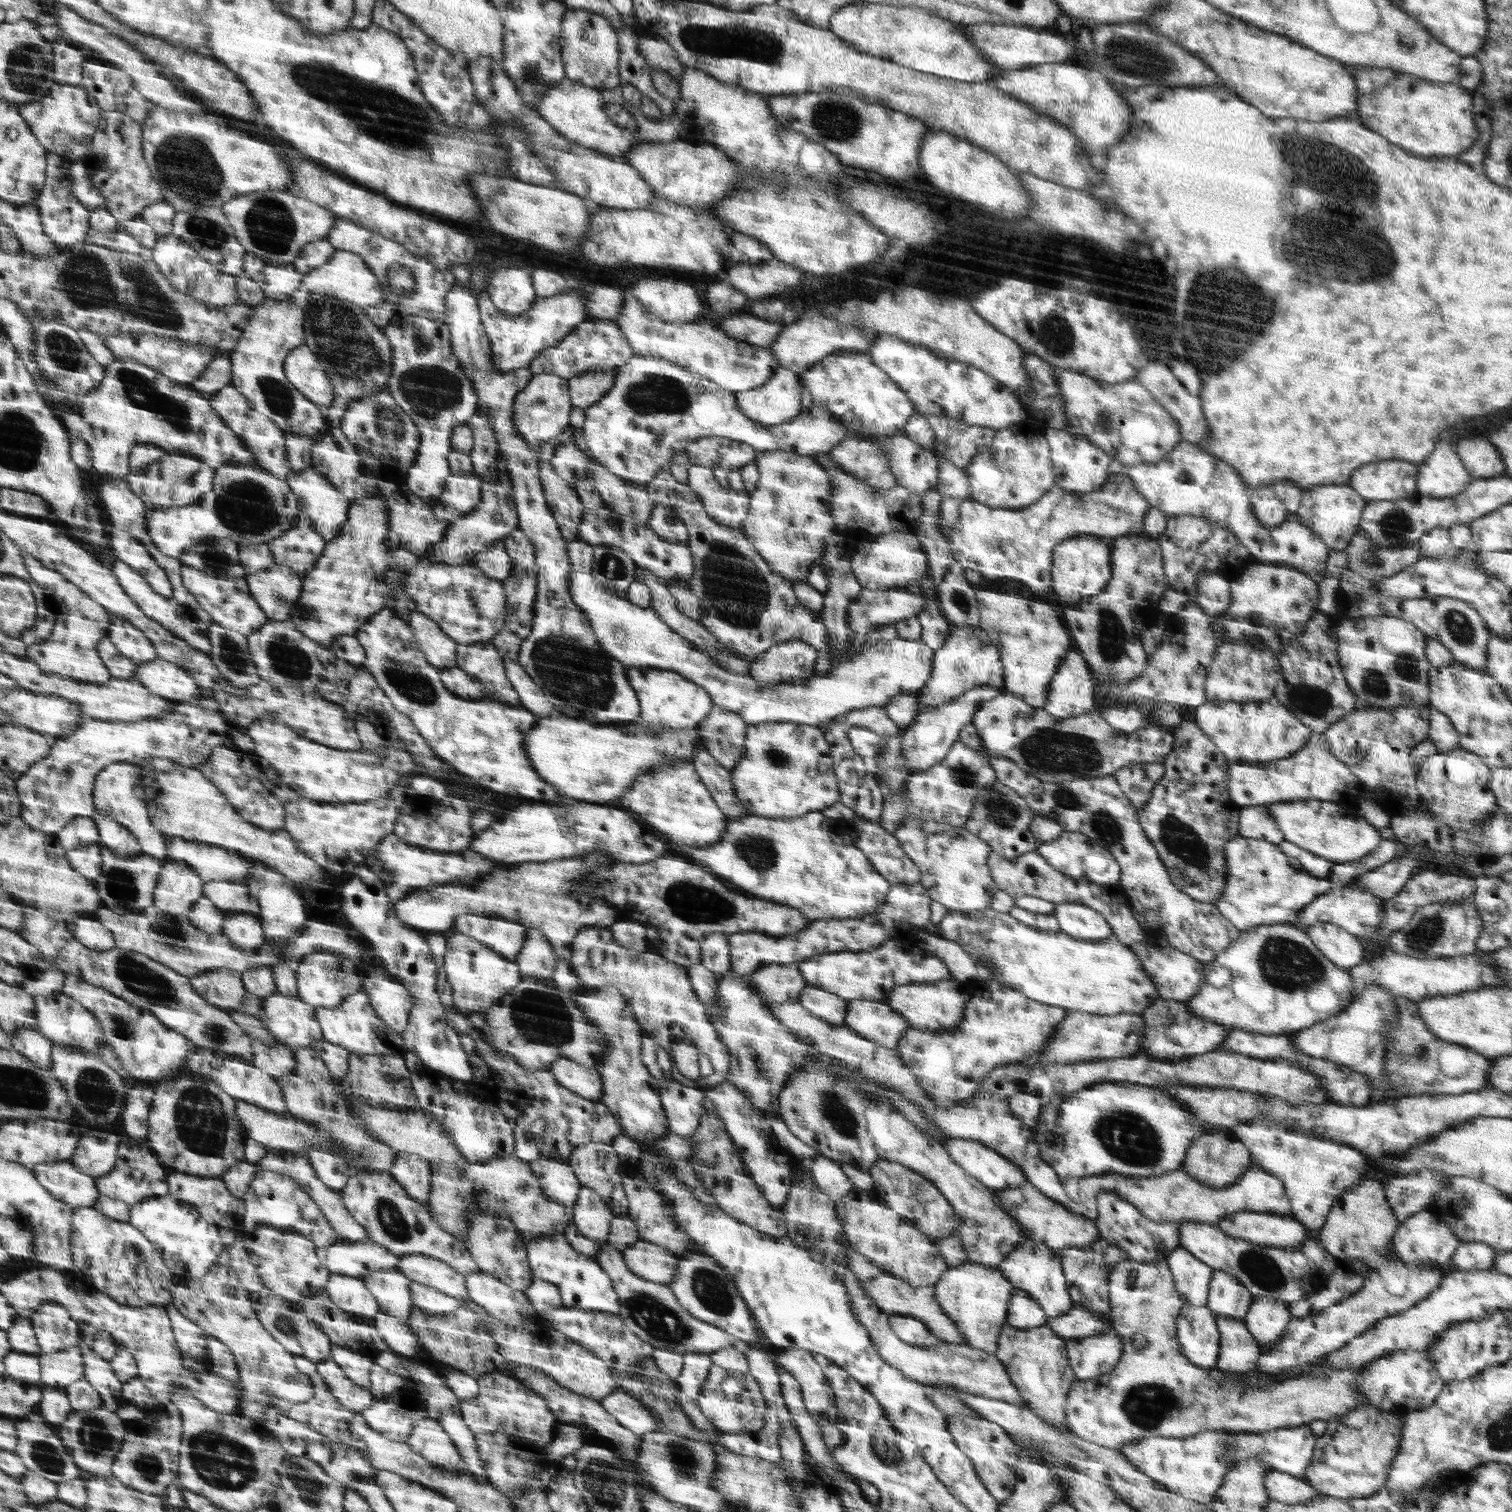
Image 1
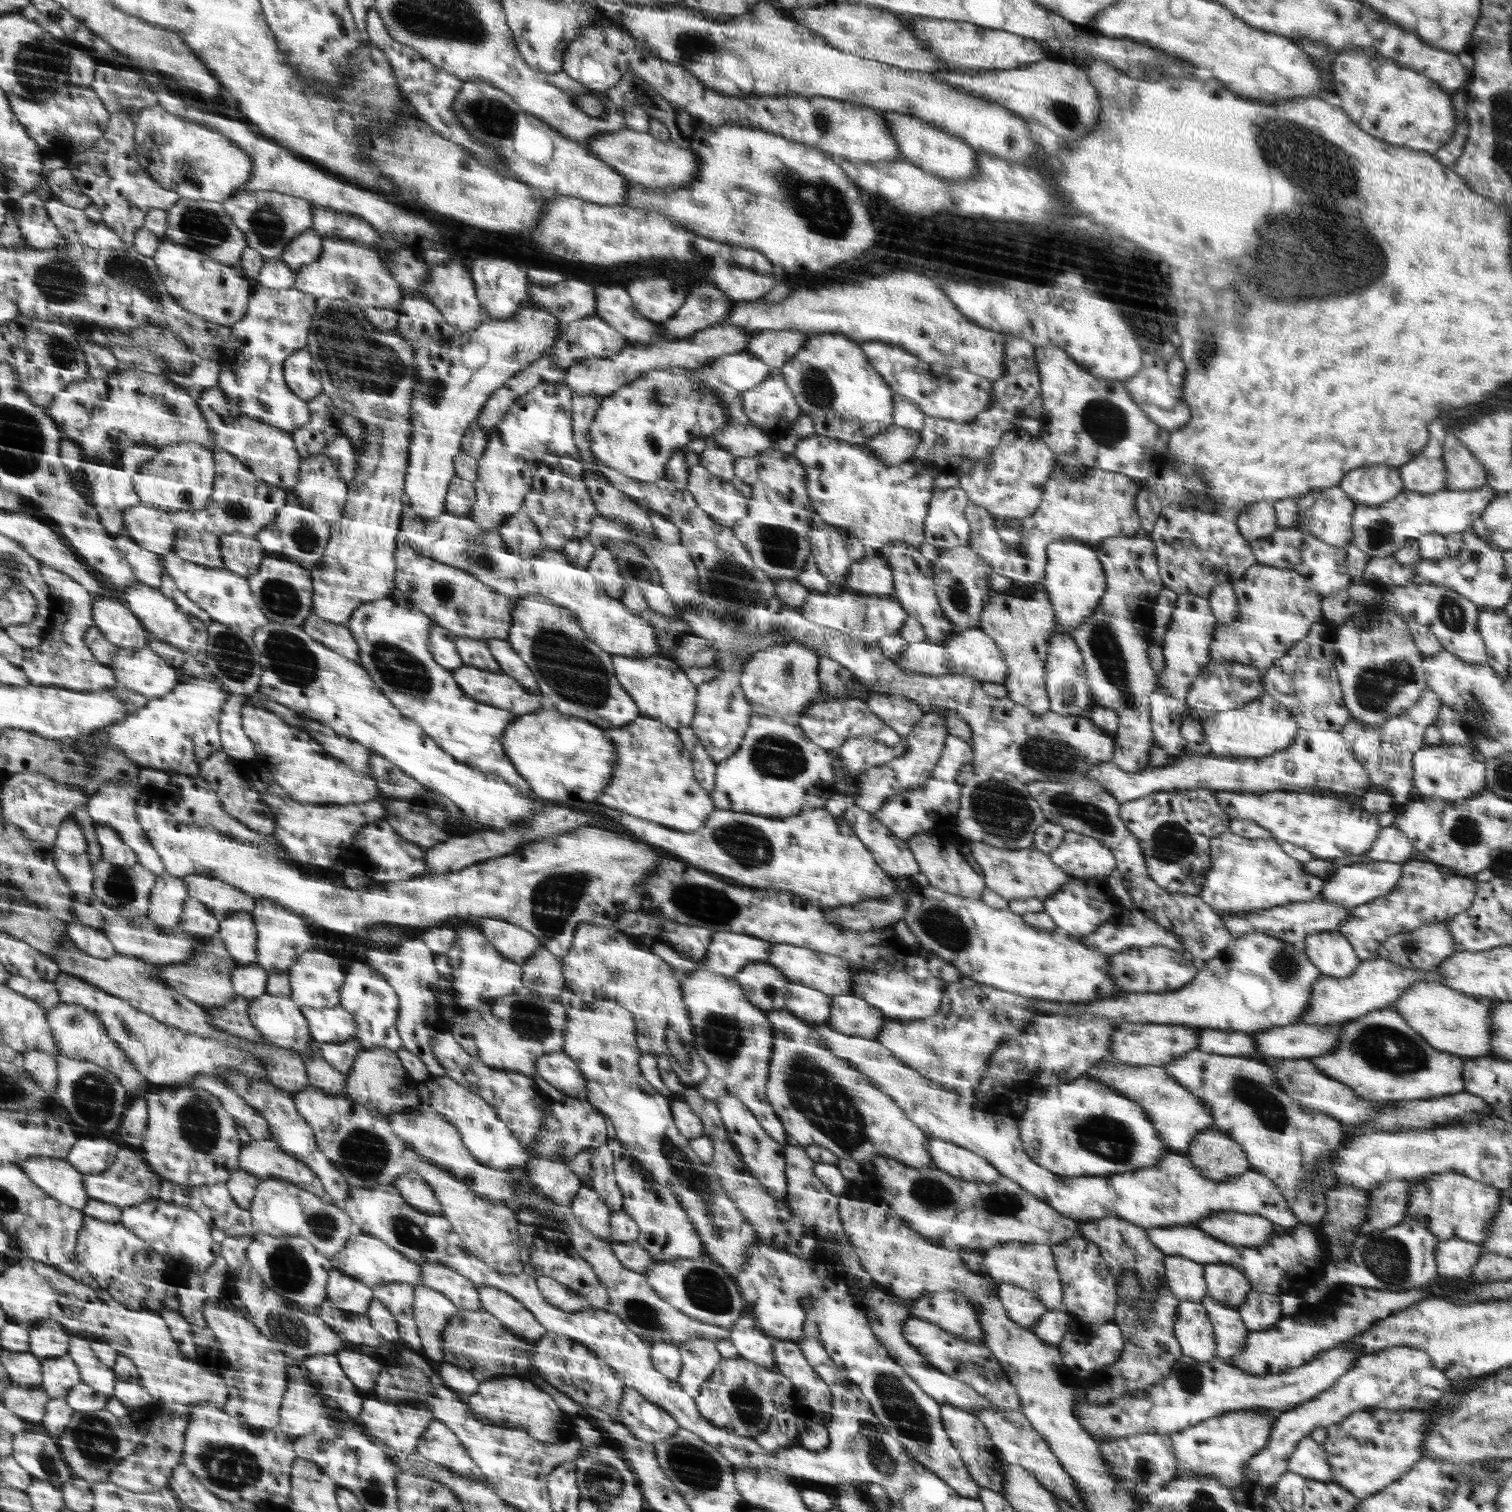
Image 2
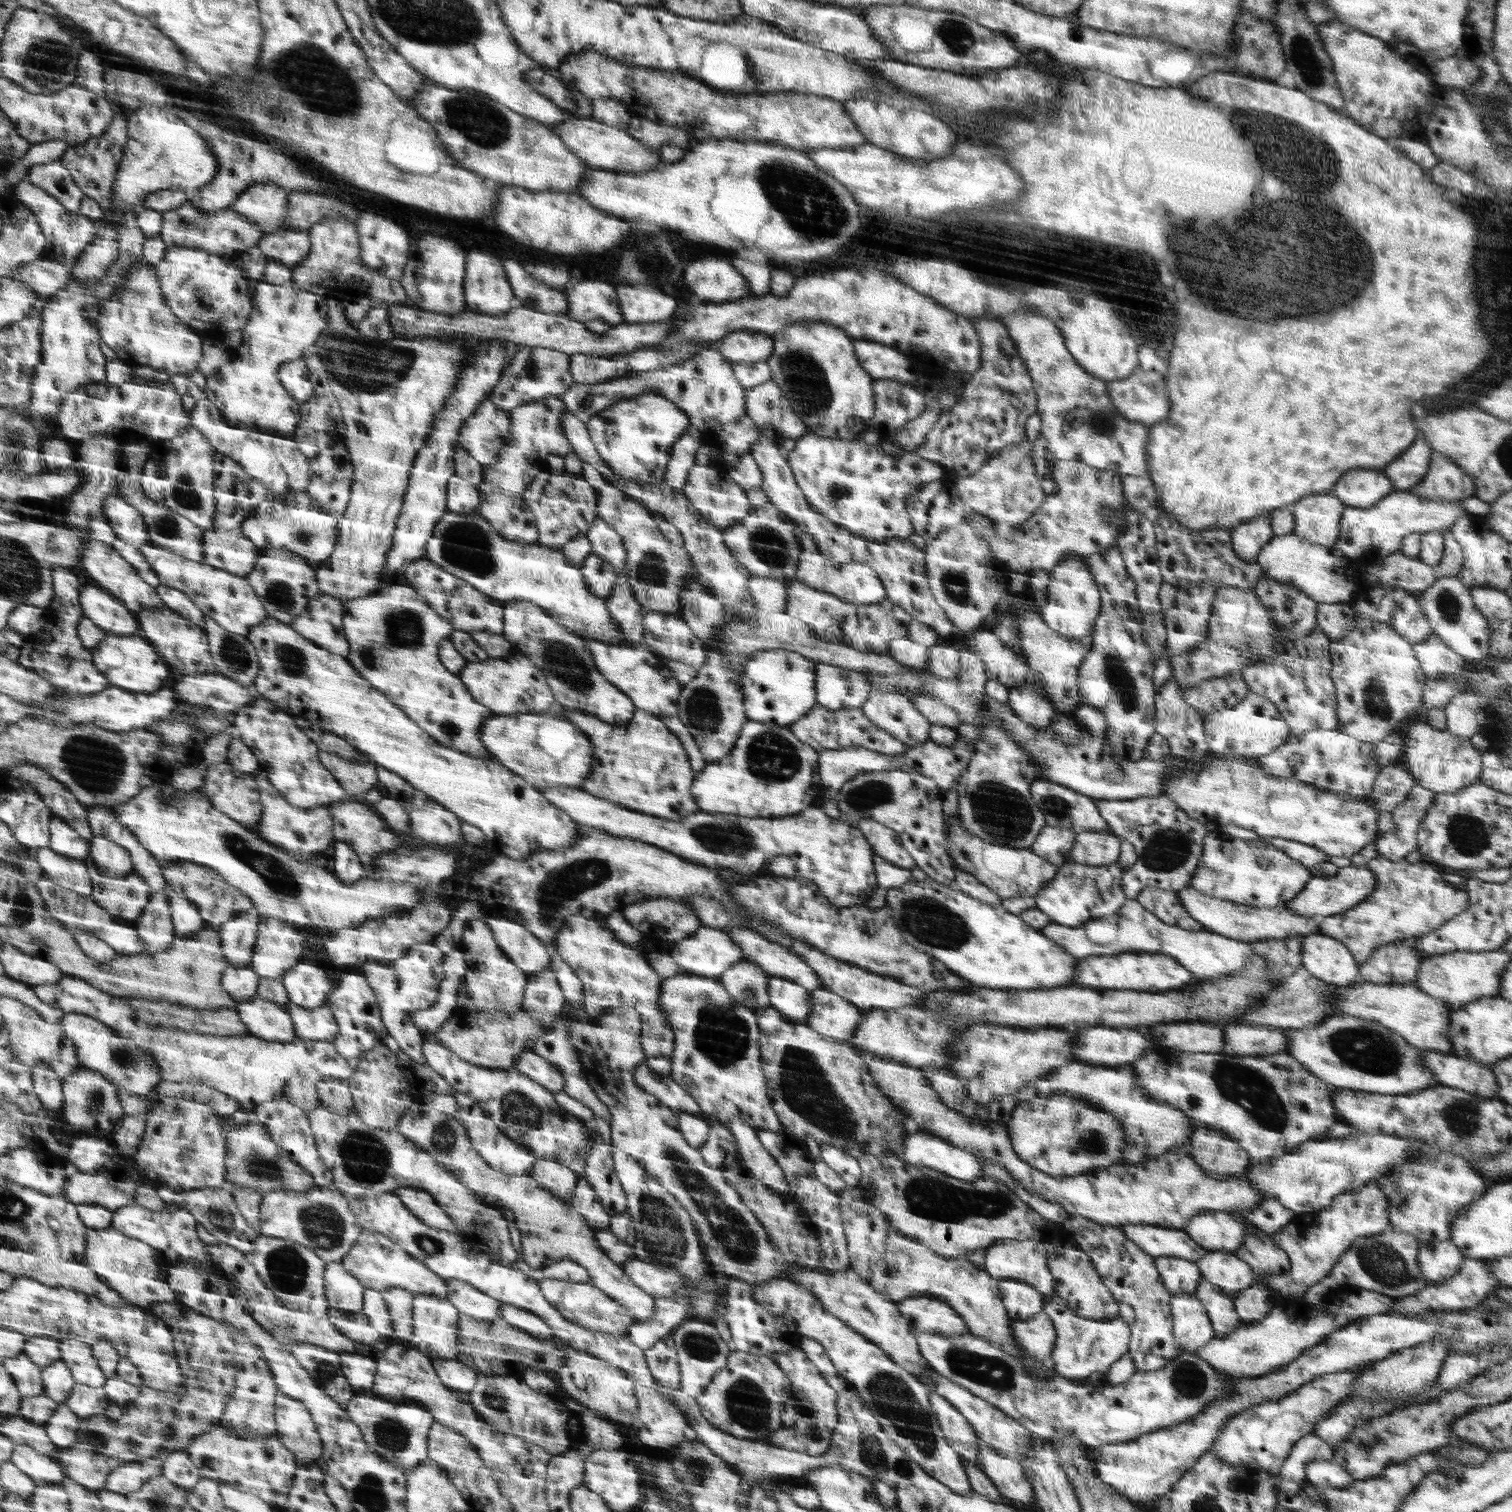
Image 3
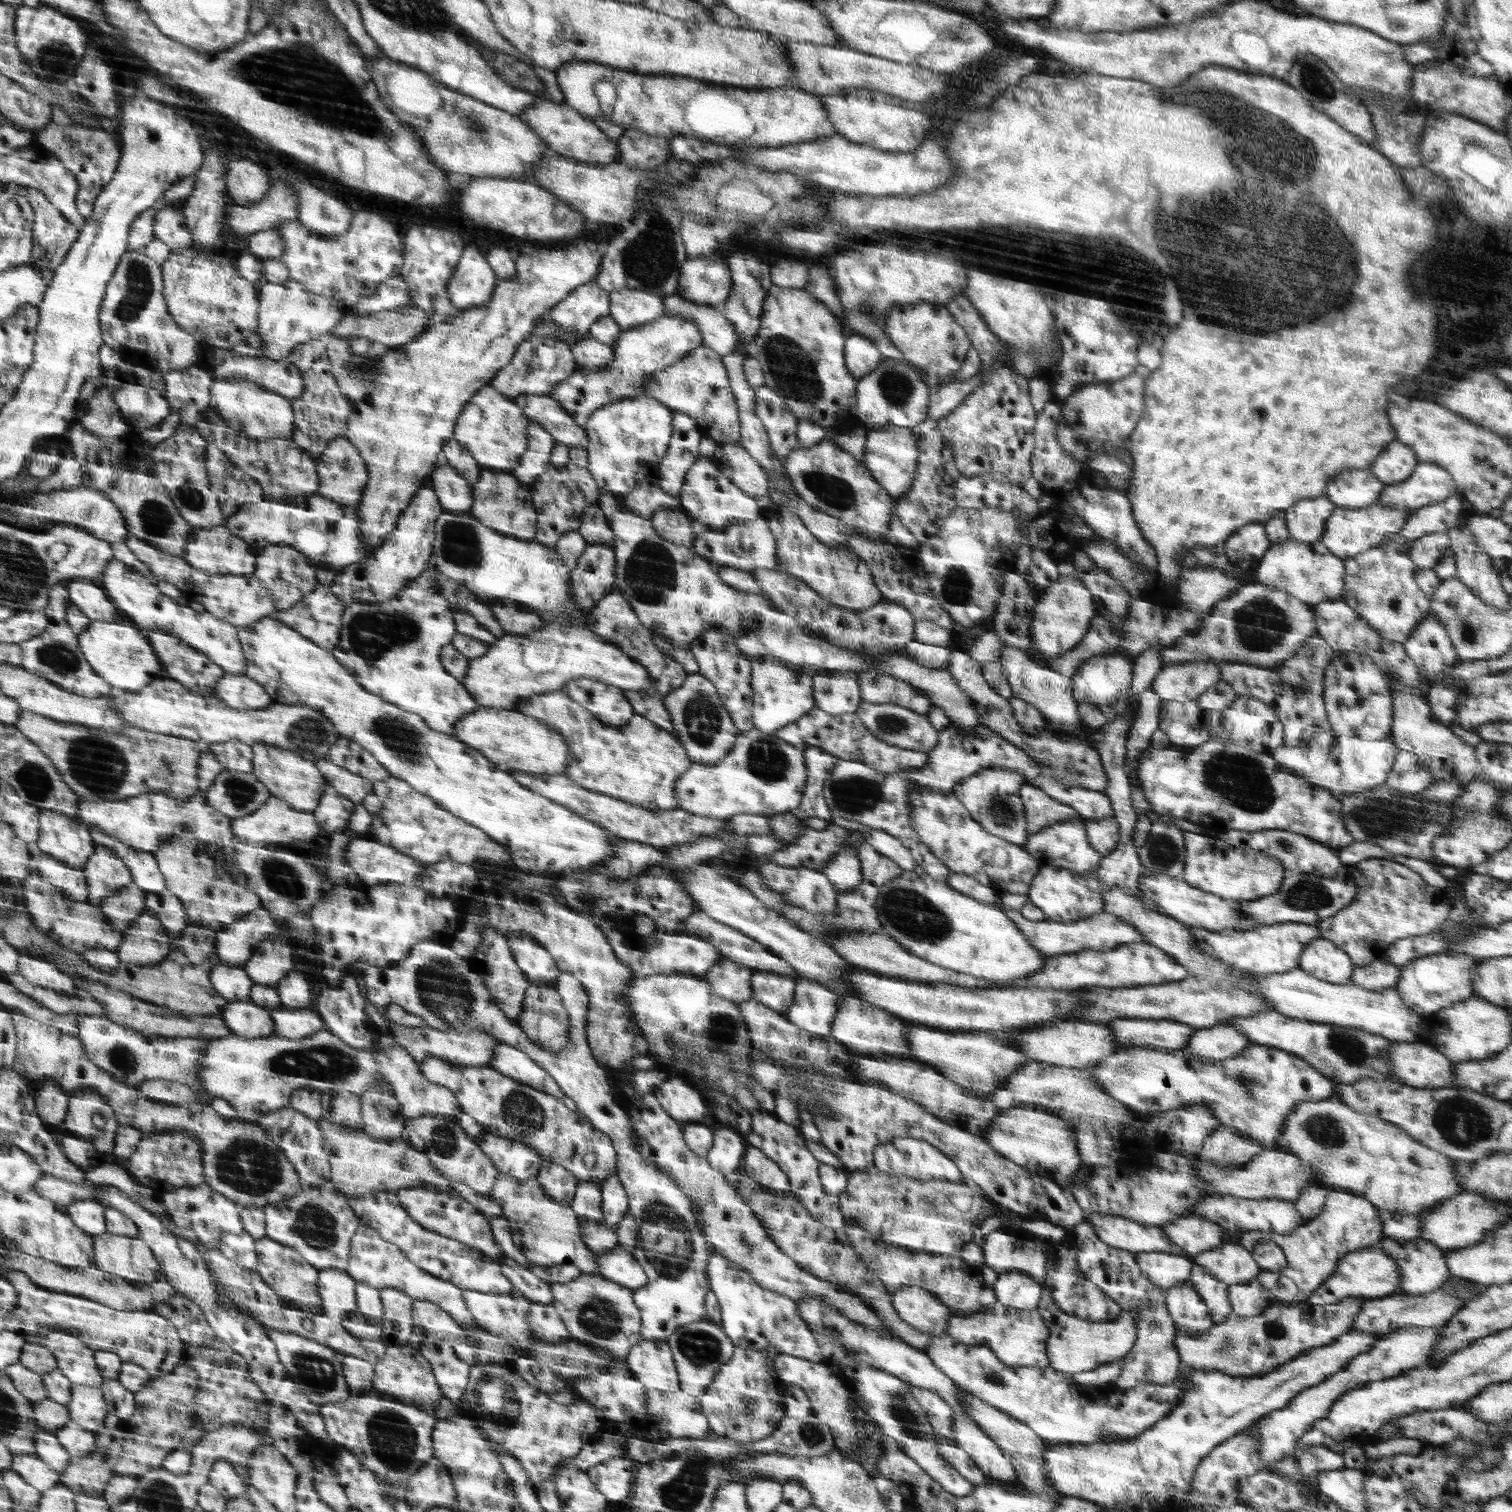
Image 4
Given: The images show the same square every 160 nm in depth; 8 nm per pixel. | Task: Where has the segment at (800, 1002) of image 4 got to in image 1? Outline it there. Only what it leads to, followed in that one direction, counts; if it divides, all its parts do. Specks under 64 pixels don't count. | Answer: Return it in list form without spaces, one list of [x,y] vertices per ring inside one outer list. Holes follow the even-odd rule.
[[[864,999],[849,1002],[844,1023],[864,1038],[891,1049],[895,1049],[902,1034],[912,1028],[902,1015],[885,1003]]]

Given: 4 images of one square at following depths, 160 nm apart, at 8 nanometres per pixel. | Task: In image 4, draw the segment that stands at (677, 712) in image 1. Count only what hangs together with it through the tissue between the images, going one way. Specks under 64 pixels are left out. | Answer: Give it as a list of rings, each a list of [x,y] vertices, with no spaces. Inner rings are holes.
[[[546,622],[533,633],[507,633],[497,639],[481,658],[469,660],[464,685],[480,707],[512,711],[522,699],[560,691],[569,680],[575,678],[592,678],[624,691],[640,691],[656,698],[664,697],[653,688],[649,677],[650,672],[642,664],[630,659],[620,647],[606,642],[595,631]]]

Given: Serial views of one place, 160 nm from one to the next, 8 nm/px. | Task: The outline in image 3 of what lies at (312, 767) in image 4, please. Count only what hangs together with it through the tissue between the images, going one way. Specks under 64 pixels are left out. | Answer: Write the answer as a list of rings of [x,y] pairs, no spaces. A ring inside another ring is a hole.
[[[257,693],[257,700],[233,714],[233,723],[239,738],[257,756],[259,770],[267,786],[281,794],[293,806],[316,808],[333,802],[346,802],[352,798],[346,794],[344,786],[336,782],[334,775],[324,765],[321,747],[316,746],[308,736],[304,736],[294,720],[282,712],[268,698]]]

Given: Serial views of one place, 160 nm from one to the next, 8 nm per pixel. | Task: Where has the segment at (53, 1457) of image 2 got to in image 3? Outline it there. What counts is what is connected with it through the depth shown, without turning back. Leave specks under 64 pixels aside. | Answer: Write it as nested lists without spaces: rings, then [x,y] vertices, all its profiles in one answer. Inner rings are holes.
[[[27,1444],[18,1446],[12,1462],[26,1474],[30,1474],[38,1484],[56,1484],[66,1478],[66,1472],[58,1460],[40,1454]]]

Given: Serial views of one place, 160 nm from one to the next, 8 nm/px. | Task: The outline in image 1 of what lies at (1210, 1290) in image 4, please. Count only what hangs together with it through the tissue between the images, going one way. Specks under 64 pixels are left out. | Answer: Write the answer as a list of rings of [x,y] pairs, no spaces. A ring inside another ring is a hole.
[[[1215,1313],[1220,1352],[1216,1368],[1227,1373],[1254,1371],[1261,1355],[1259,1342],[1242,1320]]]

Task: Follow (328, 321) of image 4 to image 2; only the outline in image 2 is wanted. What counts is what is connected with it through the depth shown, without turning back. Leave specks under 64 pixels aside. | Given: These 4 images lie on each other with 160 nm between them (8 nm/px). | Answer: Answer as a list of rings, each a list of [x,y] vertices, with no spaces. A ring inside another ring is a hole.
[[[255,286],[249,300],[247,313],[240,322],[231,328],[232,337],[226,347],[219,386],[226,392],[226,400],[236,410],[244,412],[250,418],[270,425],[280,426],[280,430],[296,430],[296,426],[305,425],[312,416],[308,402],[294,394],[286,384],[284,364],[297,350],[304,349],[309,342],[310,325],[317,310],[317,298],[292,286],[287,289],[269,289]]]

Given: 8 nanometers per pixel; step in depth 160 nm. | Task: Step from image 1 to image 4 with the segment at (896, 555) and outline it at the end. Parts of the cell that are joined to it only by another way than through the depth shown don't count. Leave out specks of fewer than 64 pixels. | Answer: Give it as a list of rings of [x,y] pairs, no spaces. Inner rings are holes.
[[[772,503],[768,508],[760,509],[760,515],[770,524],[770,531],[776,537],[779,571],[801,578],[806,586],[812,587],[822,599],[836,607],[866,610],[884,600],[864,560],[852,551],[822,545],[794,511]]]

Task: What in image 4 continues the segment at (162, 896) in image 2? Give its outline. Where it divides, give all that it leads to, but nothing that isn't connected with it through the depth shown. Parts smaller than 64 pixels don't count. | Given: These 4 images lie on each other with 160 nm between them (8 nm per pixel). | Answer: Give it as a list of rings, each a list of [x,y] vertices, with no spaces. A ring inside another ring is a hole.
[[[152,910],[143,916],[126,932],[126,940],[116,950],[121,962],[152,966],[166,960],[172,950],[172,938],[160,918],[154,918],[157,915]]]

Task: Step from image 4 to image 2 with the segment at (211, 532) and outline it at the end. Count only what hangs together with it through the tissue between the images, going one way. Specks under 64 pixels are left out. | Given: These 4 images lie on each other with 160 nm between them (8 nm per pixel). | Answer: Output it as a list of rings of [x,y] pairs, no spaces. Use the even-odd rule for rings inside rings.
[[[228,534],[222,537],[222,545],[226,570],[245,578],[256,573],[268,556],[256,538],[246,534]]]

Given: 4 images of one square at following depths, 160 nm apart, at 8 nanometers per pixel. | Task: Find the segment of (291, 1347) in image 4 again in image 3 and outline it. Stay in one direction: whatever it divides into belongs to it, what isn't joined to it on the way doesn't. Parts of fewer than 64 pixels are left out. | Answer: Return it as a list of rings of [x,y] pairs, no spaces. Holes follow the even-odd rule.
[[[294,1344],[290,1352],[320,1388],[328,1388],[326,1394],[334,1396],[338,1404],[344,1406],[350,1402],[350,1398],[354,1398],[349,1379],[342,1376],[344,1370],[340,1368],[340,1358],[336,1352],[312,1344]]]

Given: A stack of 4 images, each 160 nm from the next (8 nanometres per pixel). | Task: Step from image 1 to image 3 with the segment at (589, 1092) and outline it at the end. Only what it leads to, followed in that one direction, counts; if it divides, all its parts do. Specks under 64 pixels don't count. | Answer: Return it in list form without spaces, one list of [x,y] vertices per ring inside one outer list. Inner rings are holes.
[[[526,1052],[518,1057],[515,1070],[528,1075],[534,1082],[540,1083],[546,1090],[553,1092],[561,1092],[566,1088],[566,1076],[562,1075],[562,1071],[556,1070],[554,1064],[542,1058],[540,1055]]]

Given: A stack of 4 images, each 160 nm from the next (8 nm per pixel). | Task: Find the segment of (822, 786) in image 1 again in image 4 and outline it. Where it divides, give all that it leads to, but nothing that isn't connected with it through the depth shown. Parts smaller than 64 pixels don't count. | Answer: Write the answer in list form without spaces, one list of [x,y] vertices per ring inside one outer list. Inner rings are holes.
[[[753,728],[748,732],[737,734],[735,745],[721,762],[706,765],[693,763],[688,772],[677,778],[676,799],[678,809],[718,820],[729,819],[738,814],[770,817],[798,809],[804,800],[806,784],[808,784],[808,766],[805,763],[804,750],[784,742],[777,737],[777,733],[766,734]]]

